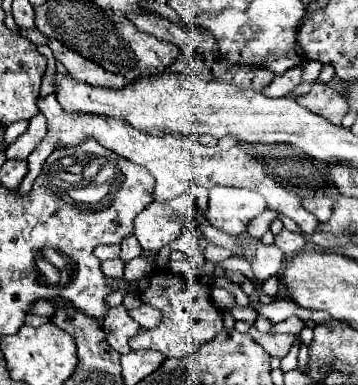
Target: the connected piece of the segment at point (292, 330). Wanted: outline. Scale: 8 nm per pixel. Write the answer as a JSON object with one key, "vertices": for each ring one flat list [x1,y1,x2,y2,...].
{"vertices":[[291,316,286,320,274,325,270,335,275,335,277,333,288,333,288,334,299,334,306,326,306,323,298,319,296,316]]}

